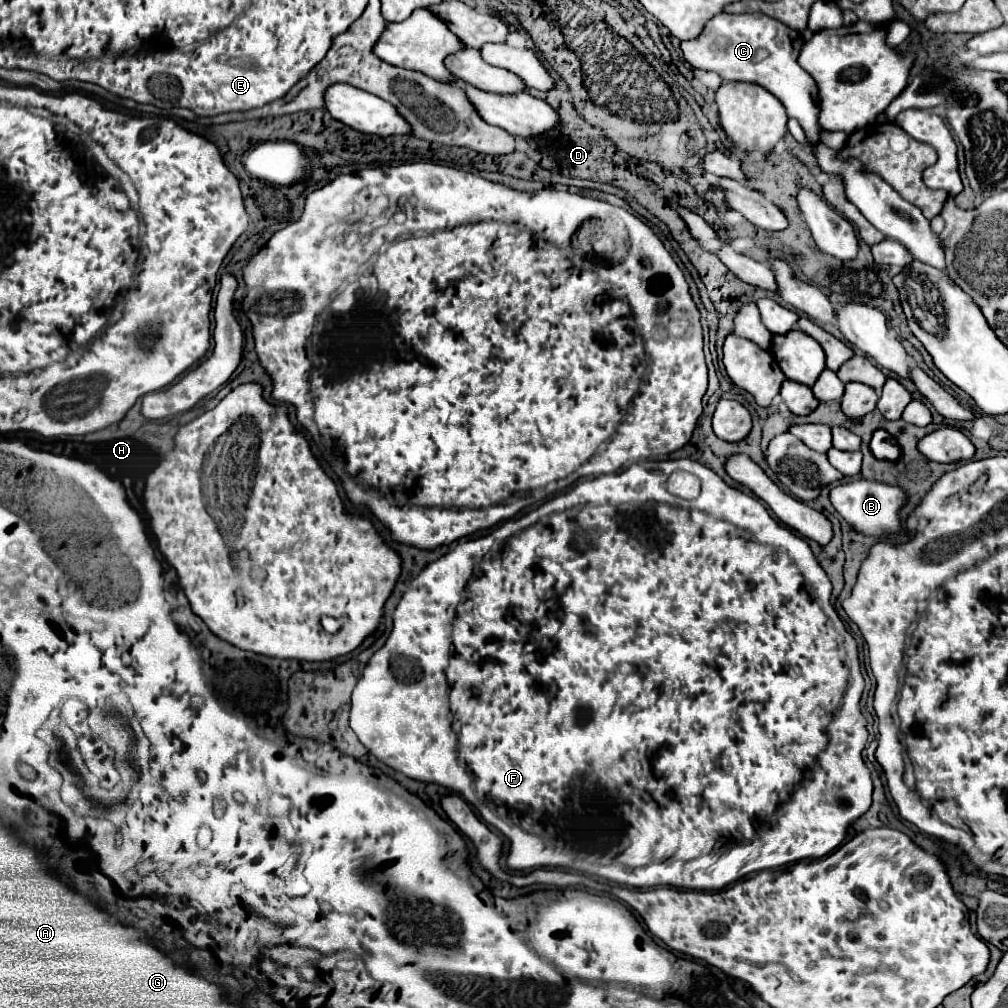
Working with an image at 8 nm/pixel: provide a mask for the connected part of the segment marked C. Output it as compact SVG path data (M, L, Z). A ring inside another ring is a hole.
M718 13L706 23L704 31L696 39L682 41L680 49L684 59L694 69L714 71L722 77L722 81L746 81L768 89L786 107L788 117L796 117L806 135L816 141L820 131L818 91L814 89L814 79L810 79L810 75L806 75L806 71L802 71L802 67L796 63L802 43L802 35L798 31L788 29L784 23L768 15Z

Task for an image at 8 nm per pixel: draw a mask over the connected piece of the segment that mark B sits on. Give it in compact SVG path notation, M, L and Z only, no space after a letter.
M852 481L838 485L830 491L832 505L850 525L854 525L854 529L858 529L864 535L876 535L876 537L900 529L898 511L904 505L904 499L906 495L902 493L900 487L890 487L874 481Z

